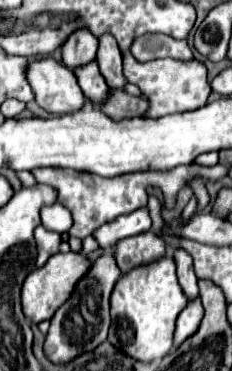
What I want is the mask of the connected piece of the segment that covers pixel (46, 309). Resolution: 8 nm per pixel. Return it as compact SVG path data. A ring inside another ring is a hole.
M56 253L52 255L46 265L38 267L36 271L32 271L24 285L22 285L22 311L24 315L32 321L32 323L40 323L46 319L52 319L52 315L56 313L56 309L70 297L72 293L72 285L76 285L76 281L80 279L80 273L84 273L84 269L88 269L88 259L80 253Z

